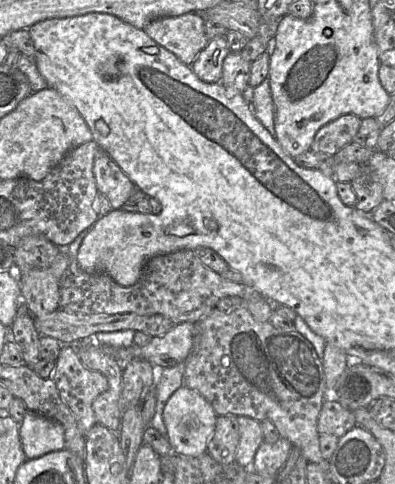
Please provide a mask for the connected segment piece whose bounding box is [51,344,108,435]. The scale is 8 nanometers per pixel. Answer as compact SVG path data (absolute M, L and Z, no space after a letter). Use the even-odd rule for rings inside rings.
M74 344L62 345L56 366L51 376L55 382L59 395L73 413L78 428L87 435L90 429L97 423L93 411L93 402L107 389L107 379L100 372L88 369L80 360Z

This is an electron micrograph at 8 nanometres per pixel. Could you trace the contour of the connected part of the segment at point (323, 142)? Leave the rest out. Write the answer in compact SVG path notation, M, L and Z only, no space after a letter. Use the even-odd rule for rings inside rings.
M344 114L322 126L313 139L310 150L334 156L351 143L356 136L361 119L354 114Z

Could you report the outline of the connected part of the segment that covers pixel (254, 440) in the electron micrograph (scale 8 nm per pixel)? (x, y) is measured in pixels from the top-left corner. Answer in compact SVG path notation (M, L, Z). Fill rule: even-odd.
M238 416L239 444L235 453L235 462L251 468L255 454L264 441L261 423L247 416Z

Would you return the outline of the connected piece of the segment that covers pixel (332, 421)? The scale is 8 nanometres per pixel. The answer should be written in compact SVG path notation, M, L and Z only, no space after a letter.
M325 400L318 417L319 433L343 436L357 425L353 411L345 408L339 401Z

